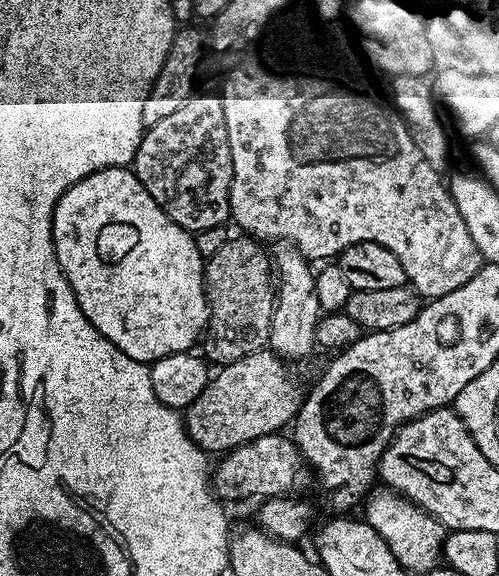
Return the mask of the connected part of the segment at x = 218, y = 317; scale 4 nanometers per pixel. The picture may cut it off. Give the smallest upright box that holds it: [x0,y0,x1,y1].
[202,239,274,366]

